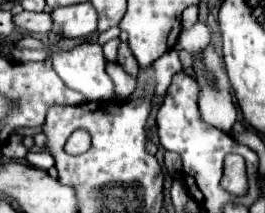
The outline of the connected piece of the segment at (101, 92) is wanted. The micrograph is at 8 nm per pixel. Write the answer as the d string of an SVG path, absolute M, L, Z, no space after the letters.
M81 44L81 46L75 46L73 50L69 52L53 52L49 56L55 72L59 74L59 78L65 82L65 86L69 86L71 90L79 92L85 96L85 100L111 100L113 96L113 84L105 72L105 58L103 58L103 52L101 52L101 46L99 44Z

